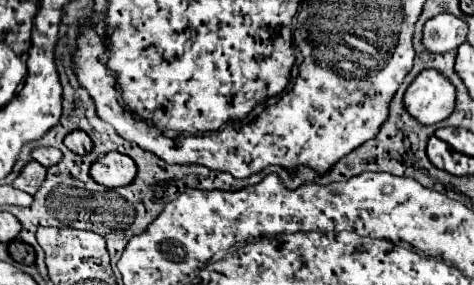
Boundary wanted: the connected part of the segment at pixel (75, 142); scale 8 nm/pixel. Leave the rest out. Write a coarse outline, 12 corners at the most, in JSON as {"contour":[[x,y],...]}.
{"contour":[[82,130],[70,132],[64,138],[74,154],[88,154],[92,140]]}

